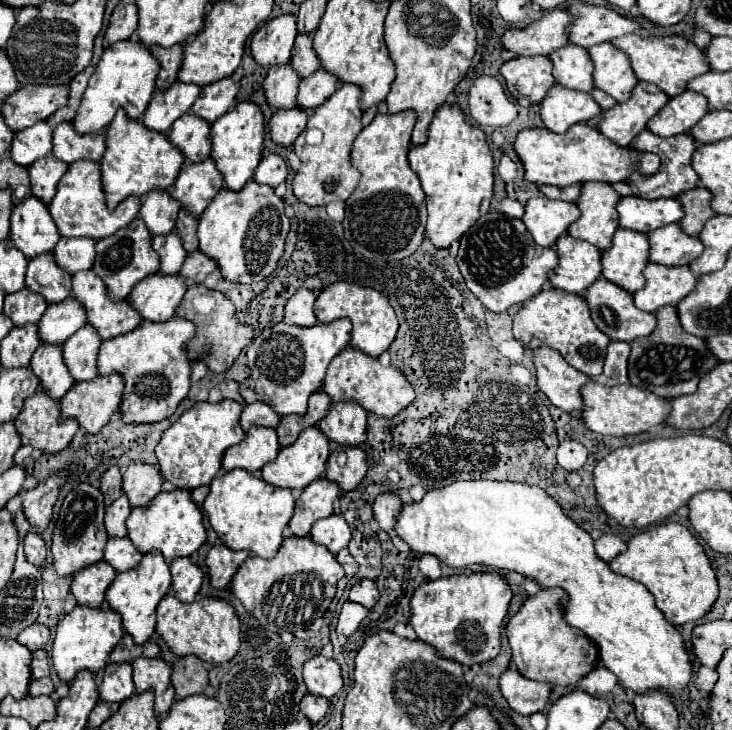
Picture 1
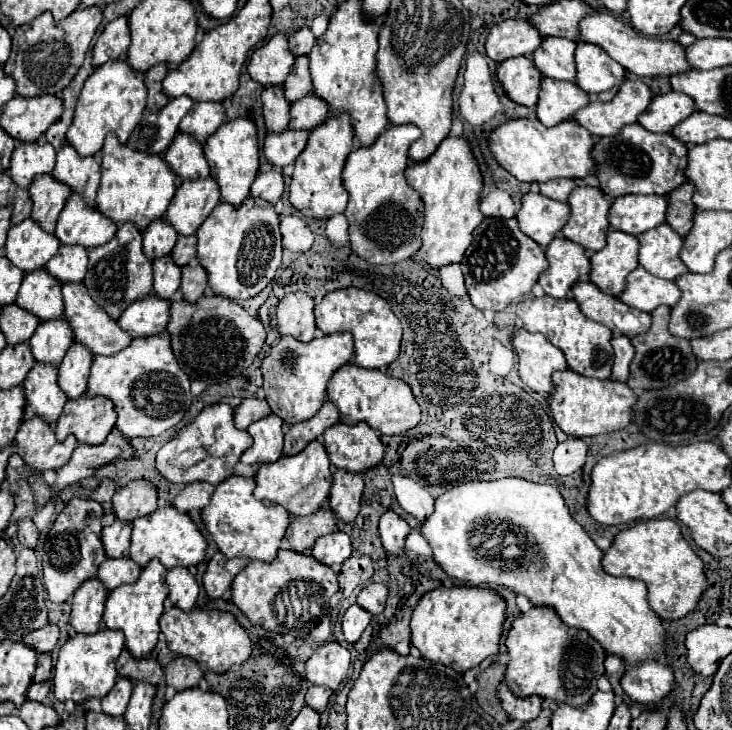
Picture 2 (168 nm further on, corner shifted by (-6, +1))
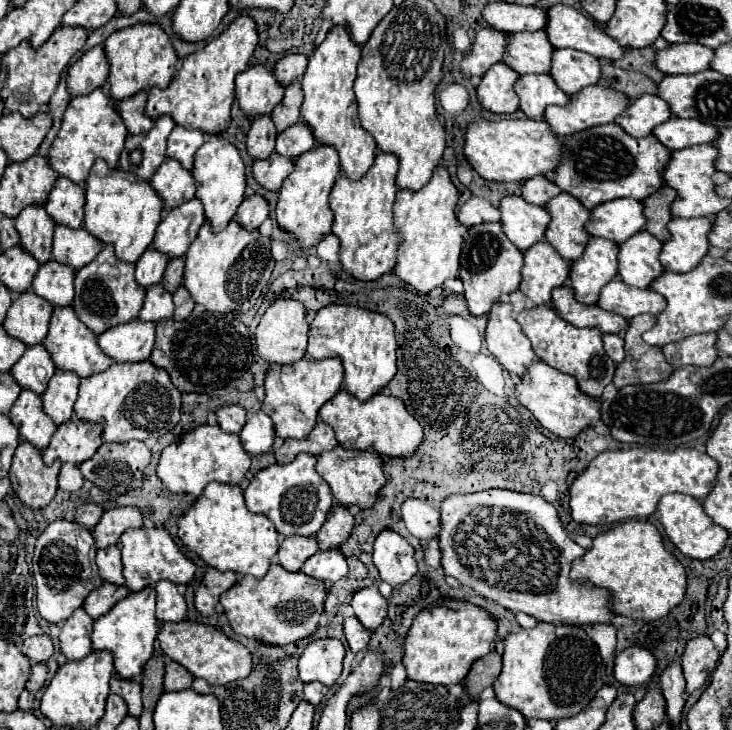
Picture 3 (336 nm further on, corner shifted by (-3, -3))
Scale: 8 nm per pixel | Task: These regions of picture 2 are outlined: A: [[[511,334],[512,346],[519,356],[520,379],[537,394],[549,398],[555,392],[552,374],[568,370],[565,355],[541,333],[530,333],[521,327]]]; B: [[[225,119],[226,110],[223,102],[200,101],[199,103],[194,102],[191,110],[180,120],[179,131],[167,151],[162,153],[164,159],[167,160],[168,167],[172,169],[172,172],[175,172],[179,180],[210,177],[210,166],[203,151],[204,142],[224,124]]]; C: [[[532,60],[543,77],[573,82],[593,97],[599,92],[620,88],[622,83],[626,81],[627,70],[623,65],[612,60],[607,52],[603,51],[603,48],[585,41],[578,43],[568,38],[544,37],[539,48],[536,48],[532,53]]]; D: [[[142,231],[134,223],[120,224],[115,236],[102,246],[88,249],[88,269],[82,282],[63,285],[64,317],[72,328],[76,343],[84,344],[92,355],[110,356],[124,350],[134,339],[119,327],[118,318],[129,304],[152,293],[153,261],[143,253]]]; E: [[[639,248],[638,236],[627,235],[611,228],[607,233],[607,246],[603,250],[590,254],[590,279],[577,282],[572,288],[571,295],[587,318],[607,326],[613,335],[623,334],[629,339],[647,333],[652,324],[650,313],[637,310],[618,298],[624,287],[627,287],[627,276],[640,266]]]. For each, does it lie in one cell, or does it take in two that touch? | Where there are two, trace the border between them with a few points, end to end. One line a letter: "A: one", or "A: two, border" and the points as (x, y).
A: one
B: two, border (179, 131), (190, 134), (198, 142), (203, 143)
C: two, border (577, 42), (574, 52), (574, 82)
D: two, border (82, 282), (91, 298), (112, 318), (117, 319)
E: two, border (588, 280), (601, 290), (617, 297)

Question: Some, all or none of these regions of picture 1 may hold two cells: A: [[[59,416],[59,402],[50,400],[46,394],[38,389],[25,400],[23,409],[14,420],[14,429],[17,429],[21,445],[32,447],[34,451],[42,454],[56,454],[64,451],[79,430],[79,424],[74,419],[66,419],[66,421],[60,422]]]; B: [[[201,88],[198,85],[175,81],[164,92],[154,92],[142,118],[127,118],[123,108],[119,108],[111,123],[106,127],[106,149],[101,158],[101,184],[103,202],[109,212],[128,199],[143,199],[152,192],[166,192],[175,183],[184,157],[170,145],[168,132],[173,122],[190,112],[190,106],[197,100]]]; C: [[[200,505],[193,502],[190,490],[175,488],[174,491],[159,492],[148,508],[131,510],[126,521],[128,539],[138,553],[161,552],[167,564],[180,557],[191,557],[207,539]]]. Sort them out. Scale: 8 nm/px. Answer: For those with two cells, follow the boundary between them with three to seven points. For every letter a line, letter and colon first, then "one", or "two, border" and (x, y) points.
A: one
B: two, border (139, 120), (151, 131), (165, 132), (167, 134)
C: one

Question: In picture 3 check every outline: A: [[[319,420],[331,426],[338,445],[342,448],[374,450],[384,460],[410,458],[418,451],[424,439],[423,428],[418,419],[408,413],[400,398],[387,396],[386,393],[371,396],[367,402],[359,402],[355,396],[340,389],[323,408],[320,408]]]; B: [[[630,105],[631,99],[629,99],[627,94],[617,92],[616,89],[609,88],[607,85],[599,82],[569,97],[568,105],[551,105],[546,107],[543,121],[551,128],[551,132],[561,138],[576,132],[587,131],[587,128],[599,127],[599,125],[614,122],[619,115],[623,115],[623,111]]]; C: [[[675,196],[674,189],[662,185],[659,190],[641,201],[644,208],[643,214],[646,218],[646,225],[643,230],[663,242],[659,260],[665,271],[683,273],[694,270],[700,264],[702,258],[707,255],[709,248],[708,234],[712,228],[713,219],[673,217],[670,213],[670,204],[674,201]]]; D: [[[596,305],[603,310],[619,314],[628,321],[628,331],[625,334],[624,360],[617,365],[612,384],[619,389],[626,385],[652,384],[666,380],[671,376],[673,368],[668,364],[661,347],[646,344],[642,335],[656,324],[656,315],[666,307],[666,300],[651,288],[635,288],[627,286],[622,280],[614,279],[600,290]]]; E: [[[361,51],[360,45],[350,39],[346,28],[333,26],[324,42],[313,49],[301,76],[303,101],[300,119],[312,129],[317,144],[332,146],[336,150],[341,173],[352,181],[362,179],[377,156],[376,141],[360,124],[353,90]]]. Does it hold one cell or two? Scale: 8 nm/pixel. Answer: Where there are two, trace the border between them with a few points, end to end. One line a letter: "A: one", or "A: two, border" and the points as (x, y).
A: one
B: one
C: two, border (673, 217), (667, 222), (668, 238), (663, 242)
D: two, border (655, 315), (647, 312), (639, 313), (628, 322)
E: one

